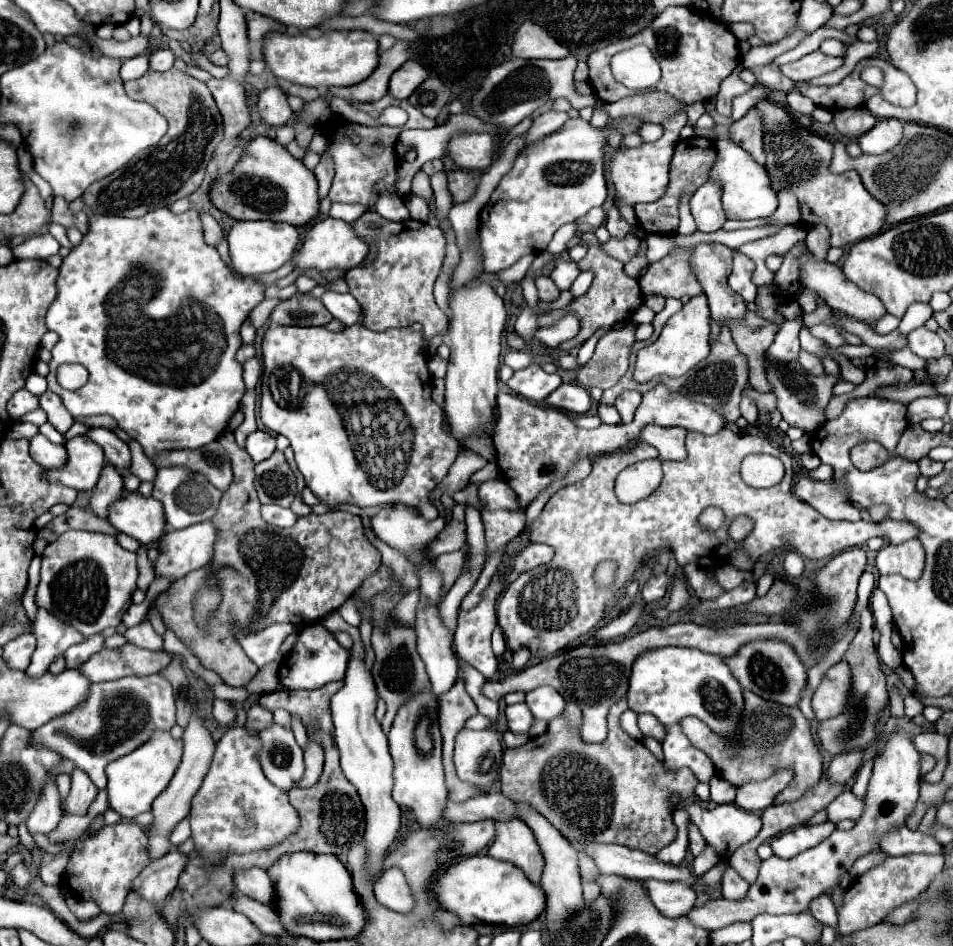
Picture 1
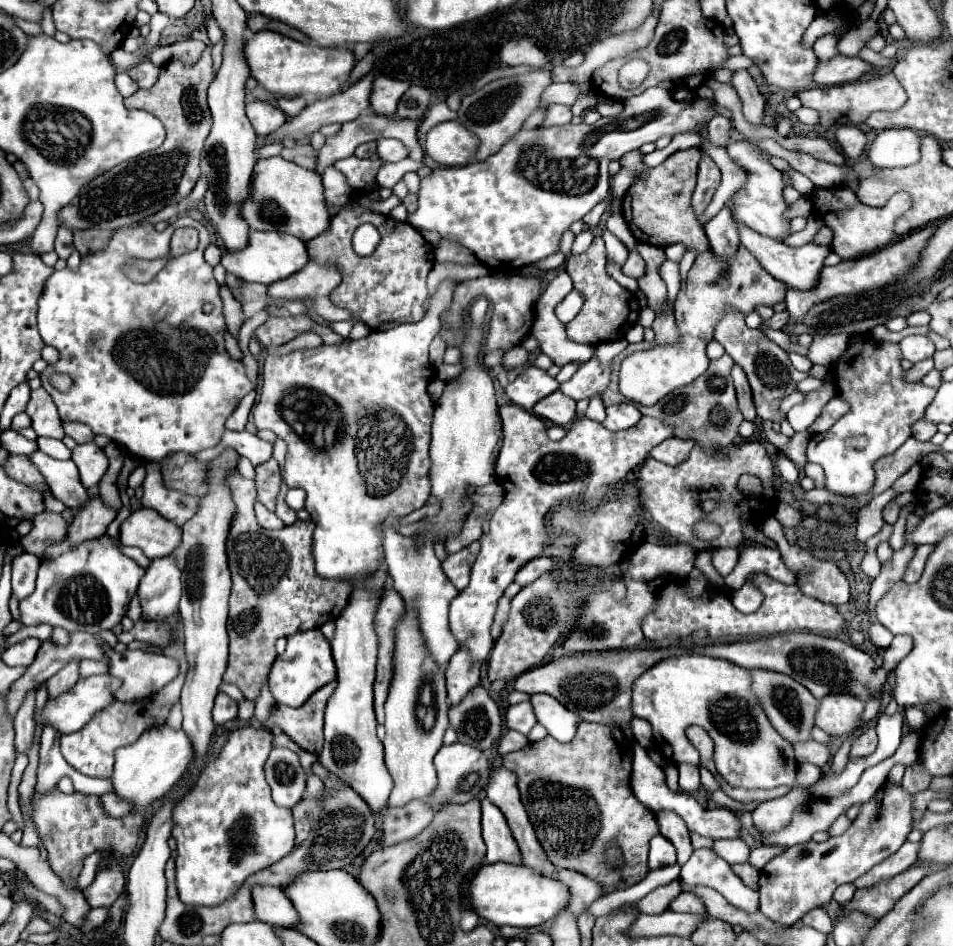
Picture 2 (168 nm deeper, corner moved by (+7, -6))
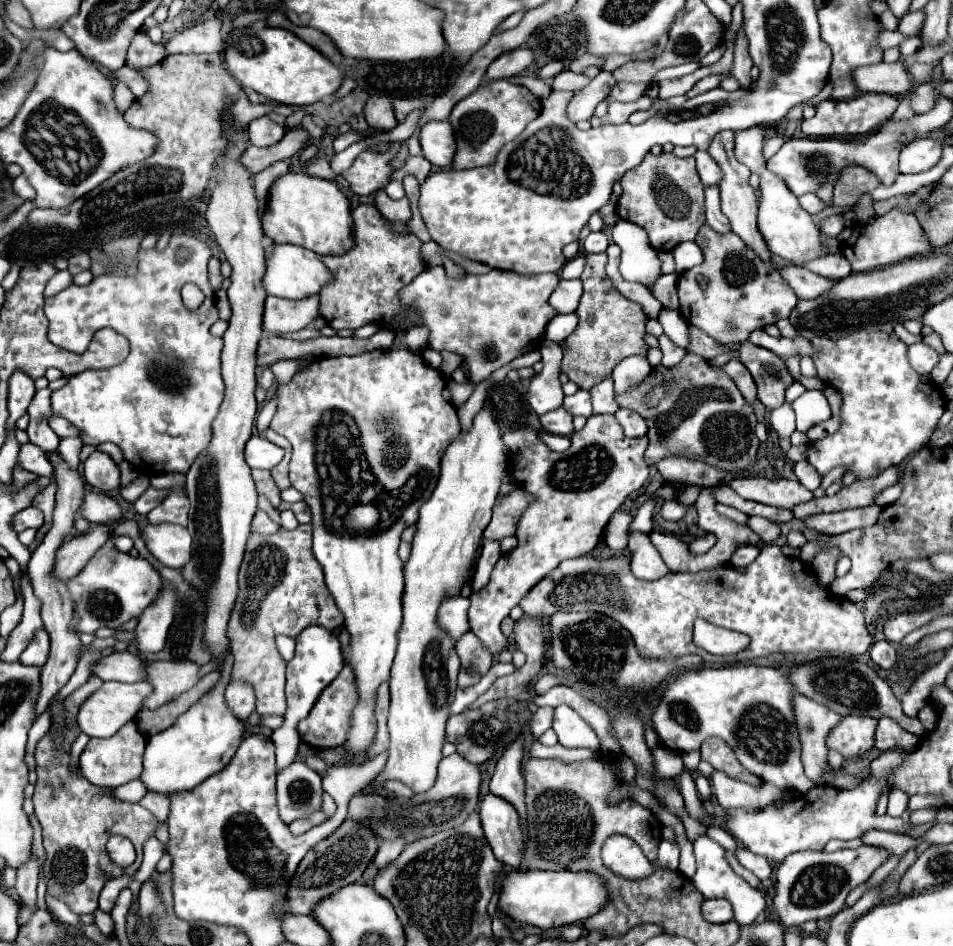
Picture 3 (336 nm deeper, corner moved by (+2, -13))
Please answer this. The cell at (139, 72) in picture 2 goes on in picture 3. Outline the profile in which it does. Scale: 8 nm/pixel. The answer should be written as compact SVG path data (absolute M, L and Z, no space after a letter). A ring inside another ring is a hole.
M122 66L120 70L114 70L112 74L114 74L114 78L116 78L116 80L124 82L124 84L132 90L132 94L134 94L136 98L146 94L148 84L146 84L146 80L142 80L142 76L138 76L138 72L136 72L136 70L132 70L132 68L128 68L128 66Z

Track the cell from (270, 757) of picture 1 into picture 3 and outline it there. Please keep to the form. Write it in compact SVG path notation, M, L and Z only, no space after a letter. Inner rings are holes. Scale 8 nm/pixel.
M296 760L278 774L276 800L282 822L290 824L296 818L304 818L322 808L322 778L304 762Z

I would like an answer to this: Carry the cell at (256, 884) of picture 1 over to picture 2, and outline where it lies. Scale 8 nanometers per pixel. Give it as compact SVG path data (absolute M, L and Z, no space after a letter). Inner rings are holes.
M255 885L251 891L255 917L269 925L295 927L299 917L293 905L287 901L285 893L273 885Z

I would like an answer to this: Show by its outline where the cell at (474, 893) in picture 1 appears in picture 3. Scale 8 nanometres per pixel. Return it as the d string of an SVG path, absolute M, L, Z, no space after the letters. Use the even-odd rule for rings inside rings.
M526 870L512 872L506 876L500 892L500 908L520 924L532 924L542 930L558 928L566 924L582 922L594 916L608 900L608 890L598 874L594 872L544 872Z

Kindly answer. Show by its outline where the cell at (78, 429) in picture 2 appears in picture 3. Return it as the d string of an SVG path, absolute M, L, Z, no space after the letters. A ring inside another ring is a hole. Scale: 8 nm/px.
M50 416L48 424L50 424L50 428L52 428L60 438L66 438L66 436L78 436L78 428L74 428L70 422L66 422L66 420L60 418L60 416Z

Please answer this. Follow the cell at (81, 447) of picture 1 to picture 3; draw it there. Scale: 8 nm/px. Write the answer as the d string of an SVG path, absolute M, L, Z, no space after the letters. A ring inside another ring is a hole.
M92 452L84 462L84 478L100 492L112 492L120 488L118 464L104 452Z

